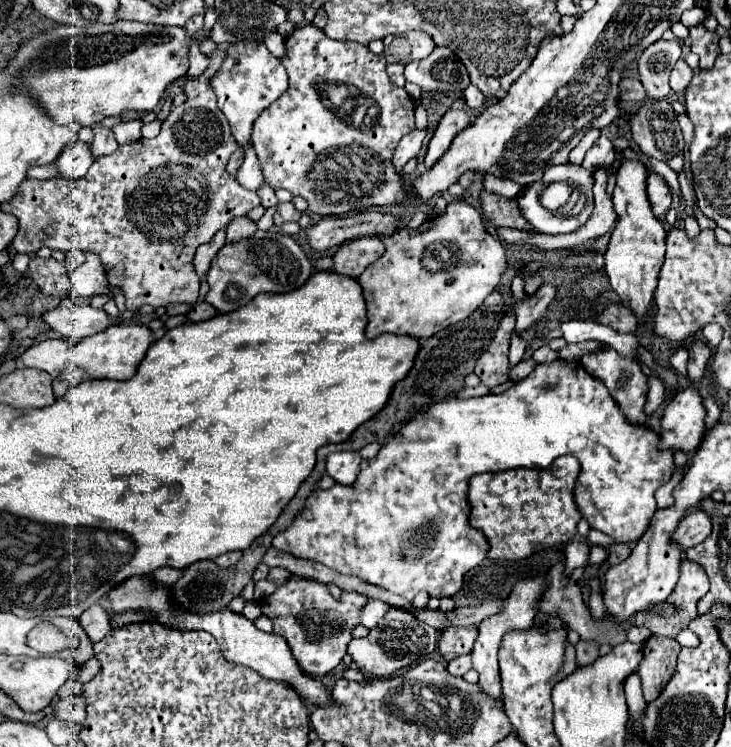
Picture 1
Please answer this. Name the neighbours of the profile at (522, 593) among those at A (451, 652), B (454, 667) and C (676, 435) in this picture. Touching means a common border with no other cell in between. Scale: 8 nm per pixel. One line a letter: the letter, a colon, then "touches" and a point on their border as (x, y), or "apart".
A: touches (475, 639)
B: touches (471, 660)
C: apart

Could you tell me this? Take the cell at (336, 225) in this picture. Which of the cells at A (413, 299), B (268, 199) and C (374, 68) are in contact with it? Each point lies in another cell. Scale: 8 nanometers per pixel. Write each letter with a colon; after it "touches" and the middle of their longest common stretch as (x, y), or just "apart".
A: touches (389, 234)
B: apart
C: touches (348, 214)

